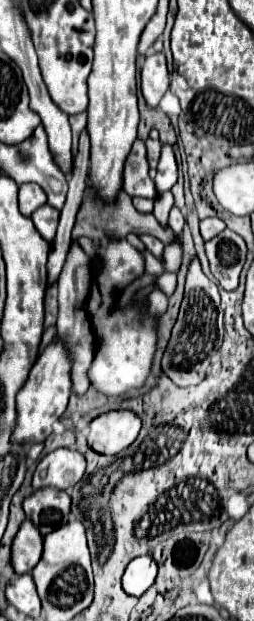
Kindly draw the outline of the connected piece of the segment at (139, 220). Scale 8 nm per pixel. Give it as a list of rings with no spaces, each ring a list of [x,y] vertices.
[[[87,187],[85,203],[79,209],[77,221],[75,221],[75,227],[73,227],[73,235],[71,235],[73,239],[79,239],[83,235],[93,235],[95,239],[101,239],[101,233],[103,233],[103,237],[125,237],[127,233],[135,233],[135,235],[149,233],[149,235],[157,237],[159,241],[169,243],[175,237],[175,233],[169,227],[163,229],[151,213],[137,213],[137,209],[131,203],[131,197],[125,195],[125,191],[119,193],[119,199],[113,203],[113,207],[107,207],[107,205],[99,203],[99,199],[95,199],[95,195],[91,195],[91,193],[93,191]]]

